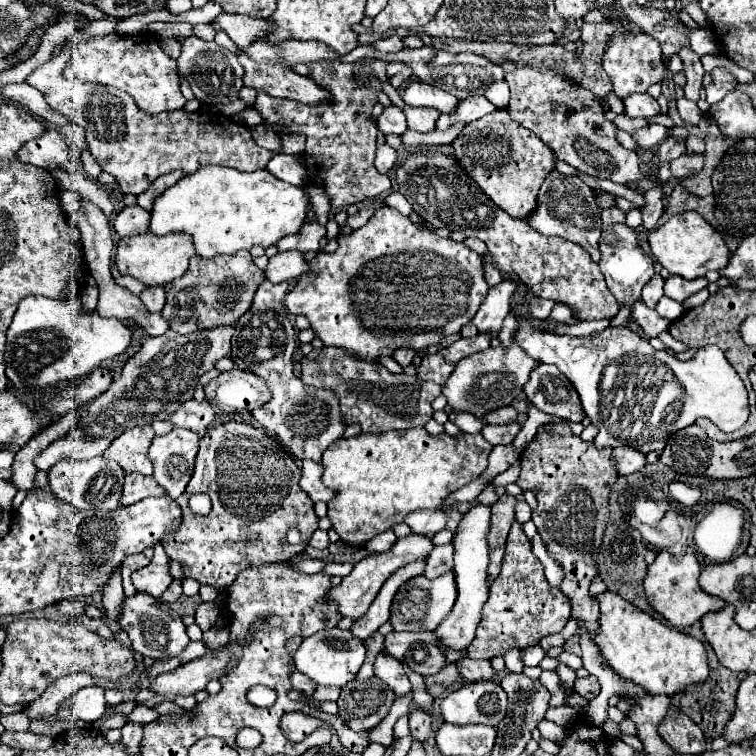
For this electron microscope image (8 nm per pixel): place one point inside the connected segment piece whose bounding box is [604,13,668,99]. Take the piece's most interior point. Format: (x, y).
(633, 63)

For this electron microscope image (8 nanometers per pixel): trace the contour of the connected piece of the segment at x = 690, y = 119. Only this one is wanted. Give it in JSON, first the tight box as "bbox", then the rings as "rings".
{"bbox":[678,97,702,125],"rings":[[[686,97],[678,99],[678,113],[684,119],[684,123],[690,123],[690,125],[698,125],[698,121],[702,119],[698,105],[694,101],[688,101]]]}

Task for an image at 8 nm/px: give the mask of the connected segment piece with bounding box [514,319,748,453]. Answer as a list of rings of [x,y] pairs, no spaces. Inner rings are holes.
[[[518,319],[518,333],[514,339],[522,343],[522,349],[542,361],[558,365],[558,369],[572,381],[576,387],[584,413],[590,417],[590,421],[600,429],[594,443],[602,447],[634,447],[642,453],[658,451],[662,453],[668,437],[688,425],[692,425],[696,419],[706,417],[710,419],[720,431],[732,433],[740,429],[746,423],[748,417],[748,397],[744,383],[740,381],[734,367],[724,357],[722,349],[716,345],[706,345],[696,351],[696,355],[690,361],[680,361],[672,353],[664,349],[654,349],[648,339],[638,337],[628,327],[608,327],[600,333],[588,335],[588,337],[572,337],[572,335],[554,335],[554,333],[540,333],[536,331],[528,319]]]

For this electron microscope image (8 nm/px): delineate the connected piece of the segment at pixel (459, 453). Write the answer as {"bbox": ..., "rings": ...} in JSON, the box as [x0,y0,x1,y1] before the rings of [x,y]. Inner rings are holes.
{"bbox":[322,427,492,547],"rings":[[[414,427],[408,431],[386,431],[380,435],[358,435],[350,439],[338,439],[322,455],[324,475],[322,481],[338,489],[338,497],[328,503],[328,517],[334,525],[334,531],[340,539],[352,547],[366,545],[376,533],[390,529],[394,523],[400,523],[410,511],[416,509],[438,509],[440,503],[456,489],[468,485],[488,465],[488,455],[492,445],[482,435],[458,433],[456,437],[442,433],[432,437],[424,427]]]}

